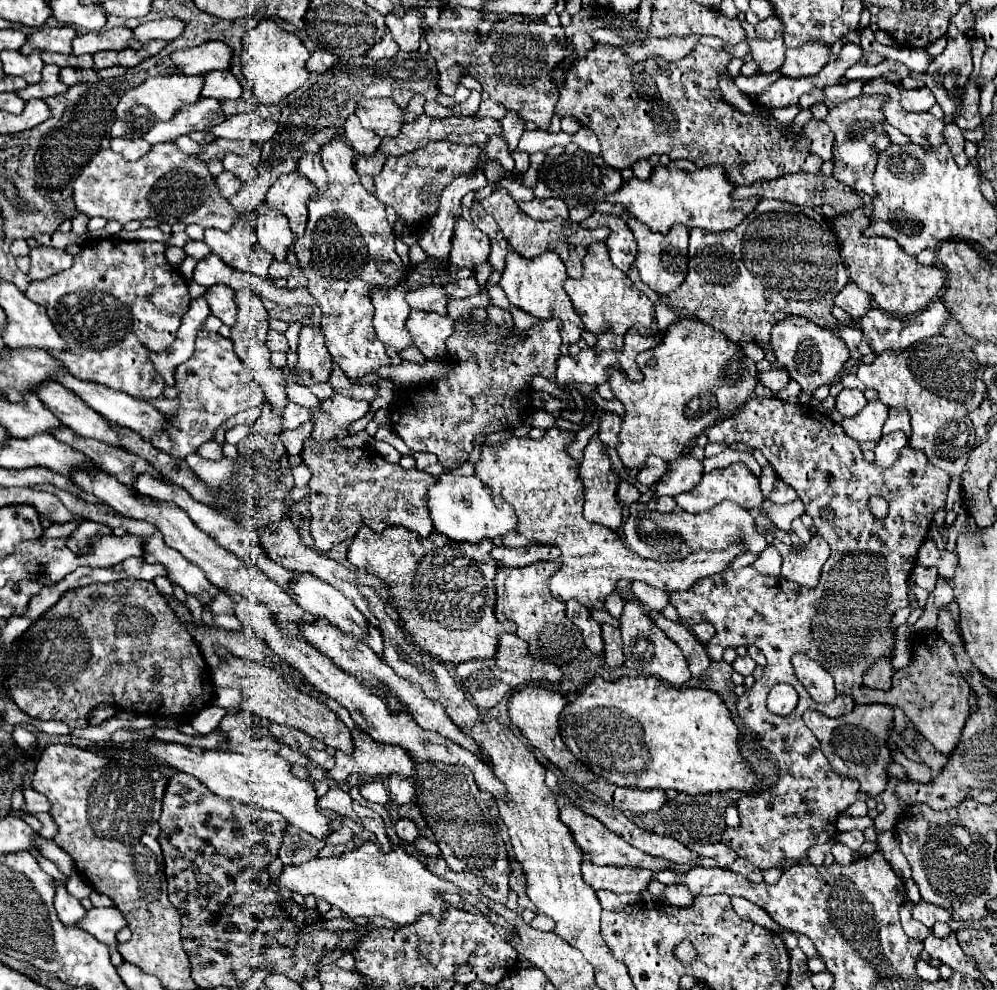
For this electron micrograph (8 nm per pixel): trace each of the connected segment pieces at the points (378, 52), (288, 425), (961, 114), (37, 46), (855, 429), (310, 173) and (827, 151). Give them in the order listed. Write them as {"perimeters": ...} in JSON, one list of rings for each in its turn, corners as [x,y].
{"perimeters":[[[[389,30],[385,32],[385,36],[381,38],[381,42],[377,42],[369,52],[367,52],[367,58],[371,60],[381,60],[381,58],[393,58],[395,54],[399,52],[393,36],[389,34]]],[[[289,402],[287,410],[283,410],[281,424],[283,424],[283,430],[295,430],[303,422],[309,422],[309,418],[311,418],[311,412],[307,408],[301,408],[301,406]]],[[[973,80],[967,82],[965,94],[961,98],[961,110],[955,114],[955,124],[961,130],[975,130],[981,124],[979,118],[979,88]]],[[[61,26],[61,28],[41,28],[33,32],[25,46],[21,46],[21,54],[31,54],[31,50],[43,50],[43,52],[59,52],[59,54],[71,54],[71,40],[75,38],[75,28]]],[[[871,400],[859,414],[843,418],[841,426],[845,434],[857,442],[867,442],[867,440],[879,442],[885,420],[887,420],[887,406],[879,400]]],[[[305,154],[301,160],[299,160],[299,168],[297,168],[299,174],[303,174],[307,180],[311,180],[317,188],[317,192],[325,192],[327,190],[327,174],[321,166],[321,160],[319,160],[319,154]]],[[[813,118],[811,122],[807,122],[807,126],[803,128],[803,134],[811,140],[809,150],[813,154],[819,154],[823,160],[831,160],[833,158],[831,148],[833,148],[835,136],[831,134],[831,128],[823,120],[815,120]]]]}

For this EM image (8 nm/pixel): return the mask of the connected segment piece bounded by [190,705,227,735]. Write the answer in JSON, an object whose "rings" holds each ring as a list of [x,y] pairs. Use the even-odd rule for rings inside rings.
{"rings":[[[211,705],[201,710],[197,716],[193,716],[190,725],[198,733],[206,735],[218,727],[223,717],[223,712],[227,712],[227,710],[216,705]]]}

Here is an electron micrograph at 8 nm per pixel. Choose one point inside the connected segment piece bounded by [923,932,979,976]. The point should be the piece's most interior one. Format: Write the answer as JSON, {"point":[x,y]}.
{"point":[947,950]}

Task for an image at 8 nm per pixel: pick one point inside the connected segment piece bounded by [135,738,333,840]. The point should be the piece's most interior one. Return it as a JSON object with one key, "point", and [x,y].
{"point":[264,779]}

